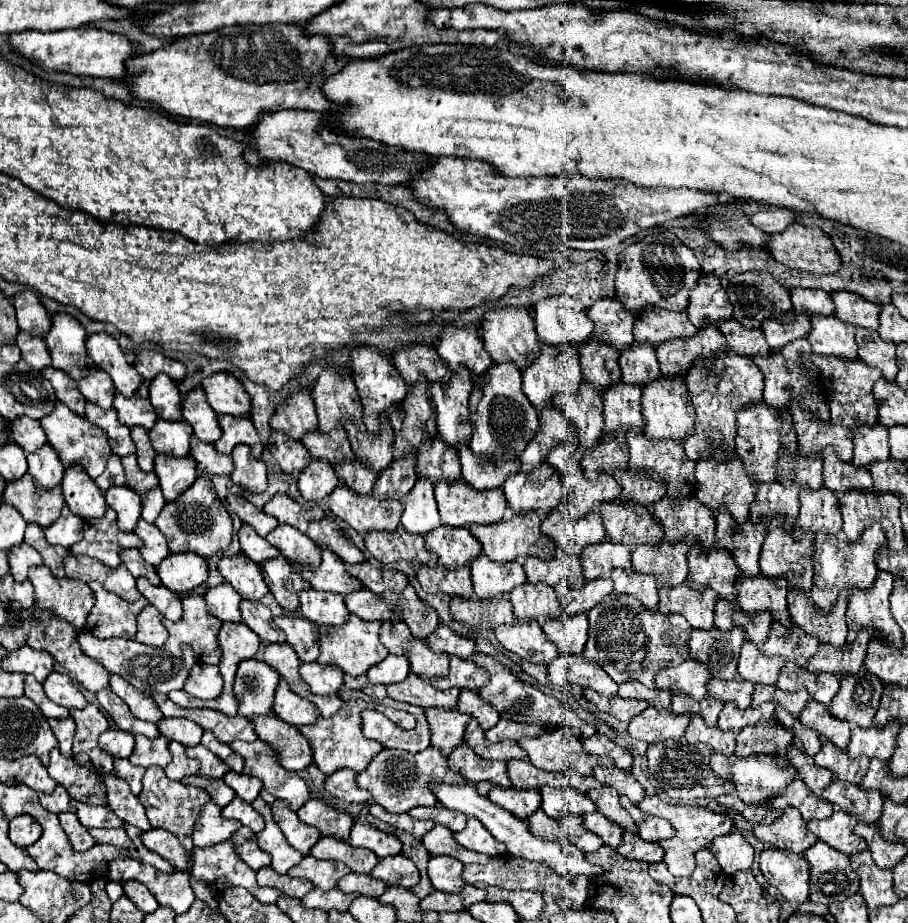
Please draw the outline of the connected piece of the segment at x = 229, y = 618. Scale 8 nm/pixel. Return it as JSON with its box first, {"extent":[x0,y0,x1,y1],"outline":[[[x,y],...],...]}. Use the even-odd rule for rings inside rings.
{"extent":[205,583,241,623],"outline":[[[221,583],[219,587],[211,587],[205,595],[207,609],[211,615],[215,615],[223,623],[237,623],[241,621],[239,603],[241,597],[235,593],[235,589],[229,583]]]}

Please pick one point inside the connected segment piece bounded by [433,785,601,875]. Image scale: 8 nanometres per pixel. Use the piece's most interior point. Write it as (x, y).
(512, 832)

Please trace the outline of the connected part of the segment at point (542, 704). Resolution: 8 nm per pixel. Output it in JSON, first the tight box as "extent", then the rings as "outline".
{"extent":[471,653,595,739],"outline":[[[473,653],[473,655],[471,655],[471,661],[473,661],[477,667],[481,667],[481,669],[485,669],[485,671],[489,673],[489,683],[487,683],[485,689],[479,691],[479,695],[481,695],[483,701],[487,701],[489,705],[493,705],[493,707],[499,711],[499,715],[501,715],[503,719],[509,719],[509,721],[515,721],[515,723],[543,725],[545,729],[569,725],[569,727],[573,729],[575,737],[579,737],[579,739],[591,737],[591,735],[595,733],[595,727],[593,727],[593,725],[587,725],[585,721],[581,721],[581,719],[577,717],[577,713],[573,713],[573,709],[571,709],[567,703],[561,703],[559,699],[545,695],[543,691],[535,689],[533,685],[519,681],[515,675],[511,675],[511,671],[509,671],[503,663],[495,661],[493,657],[481,655],[481,653]]]}

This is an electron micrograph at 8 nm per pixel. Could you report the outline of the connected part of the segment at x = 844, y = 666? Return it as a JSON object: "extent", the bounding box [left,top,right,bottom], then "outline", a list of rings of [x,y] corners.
{"extent":[809,633,869,679],"outline":[[[859,633],[857,641],[853,645],[847,645],[845,649],[829,649],[829,645],[821,645],[821,649],[809,659],[809,673],[821,675],[821,673],[833,673],[839,679],[843,675],[855,675],[865,659],[865,649],[869,643],[869,633]]]}

